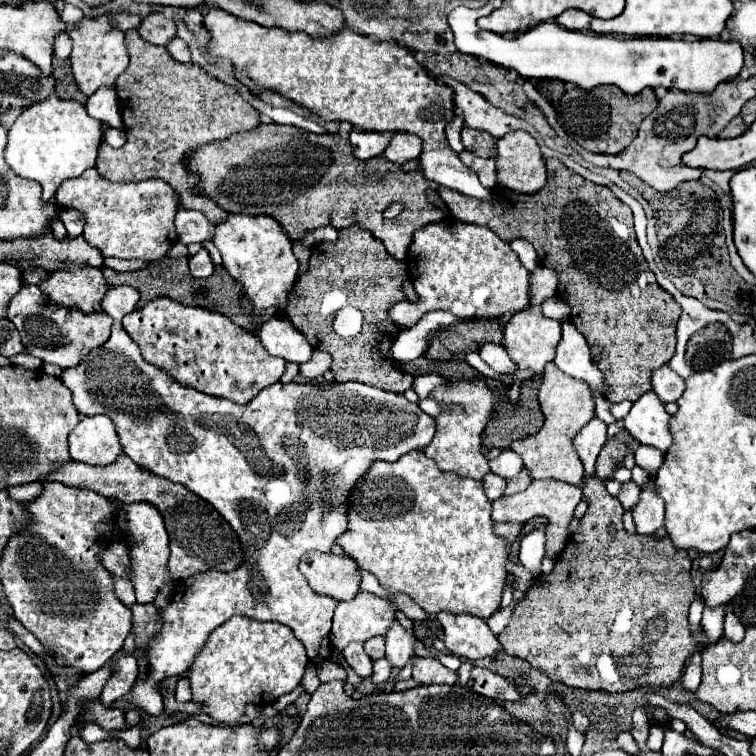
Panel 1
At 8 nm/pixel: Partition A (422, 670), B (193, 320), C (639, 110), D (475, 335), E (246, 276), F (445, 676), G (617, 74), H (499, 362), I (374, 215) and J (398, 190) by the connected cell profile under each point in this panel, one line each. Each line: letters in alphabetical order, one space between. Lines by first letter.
A F
B
C
D
E
G
H
I J

